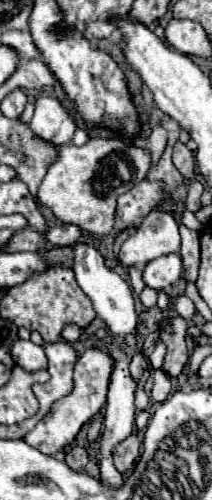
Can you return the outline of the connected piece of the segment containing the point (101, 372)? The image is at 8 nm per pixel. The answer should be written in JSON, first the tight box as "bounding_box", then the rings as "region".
{"bounding_box":[23,348,113,456],"region":[[[91,348],[87,352],[81,354],[77,366],[75,366],[75,388],[73,394],[57,400],[53,404],[53,408],[45,414],[45,418],[23,438],[29,446],[39,448],[43,454],[53,456],[57,452],[61,452],[65,446],[69,446],[75,436],[79,434],[81,426],[85,422],[89,422],[91,418],[95,418],[101,408],[105,406],[105,396],[107,396],[107,386],[109,386],[109,372],[113,370],[113,360],[109,360],[109,354],[99,350],[99,348]]]}

